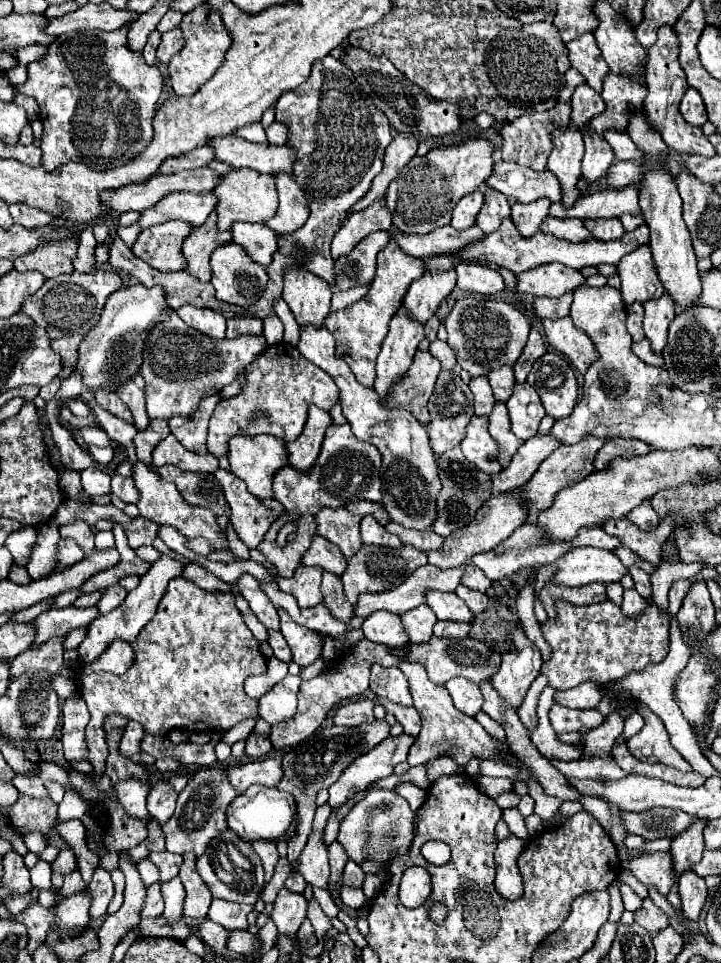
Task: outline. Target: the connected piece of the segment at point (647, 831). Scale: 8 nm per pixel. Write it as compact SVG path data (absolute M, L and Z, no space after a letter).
M651 808L645 812L625 812L625 826L631 834L639 834L645 840L657 838L675 838L685 832L693 822L695 816L689 816L683 810L671 808Z

